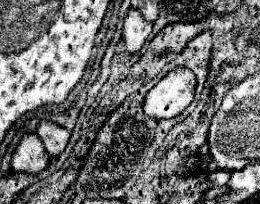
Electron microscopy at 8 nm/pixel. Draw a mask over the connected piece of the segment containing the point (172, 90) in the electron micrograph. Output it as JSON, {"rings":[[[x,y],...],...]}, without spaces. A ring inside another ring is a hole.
{"rings":[[[187,67],[169,71],[145,97],[143,111],[155,119],[171,119],[181,115],[195,97],[195,75]]]}

